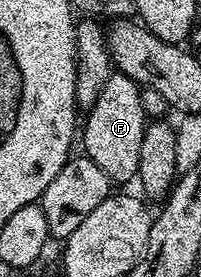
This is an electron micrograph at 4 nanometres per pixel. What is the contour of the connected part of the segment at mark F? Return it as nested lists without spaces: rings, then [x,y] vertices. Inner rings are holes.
[[[114,71],[107,79],[103,92],[99,99],[95,99],[95,107],[87,110],[86,119],[83,121],[83,133],[85,129],[84,156],[90,157],[102,171],[109,176],[110,182],[133,181],[139,171],[139,151],[143,144],[143,131],[147,124],[147,118],[141,102],[142,86],[137,85],[127,75]]]

